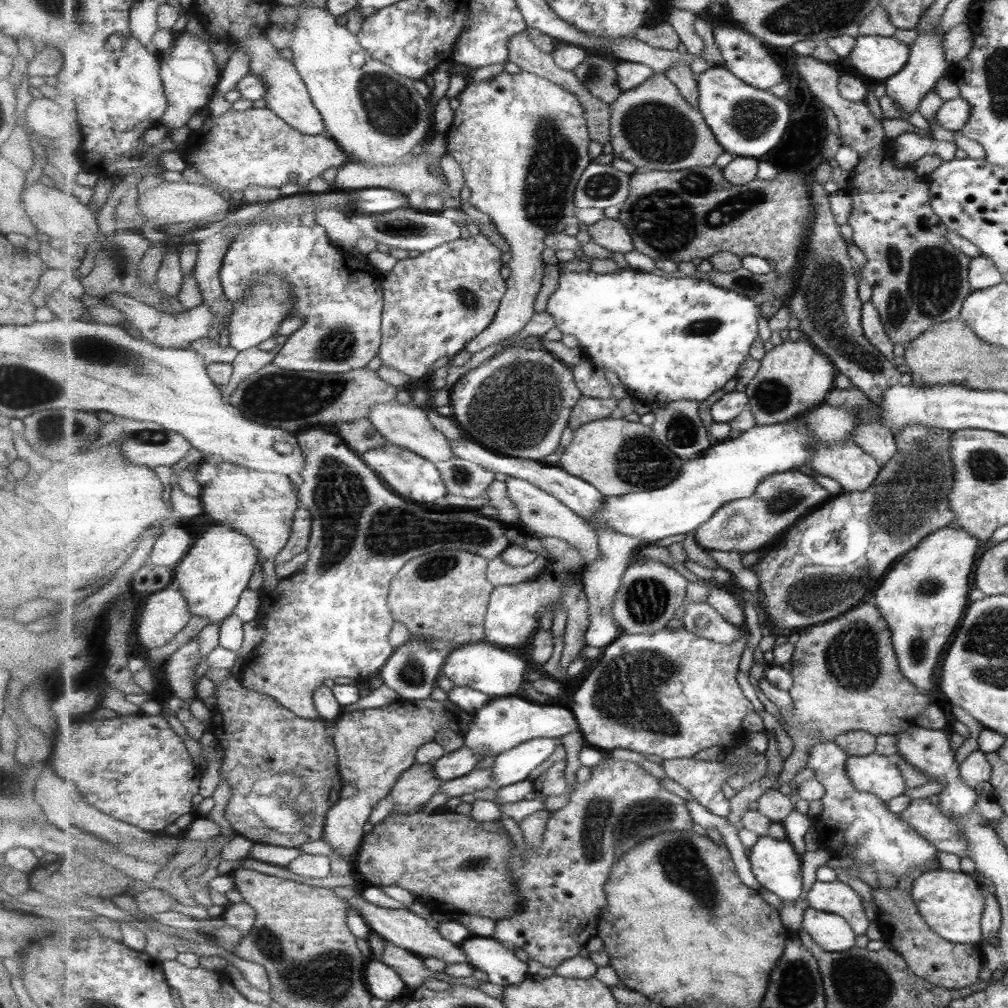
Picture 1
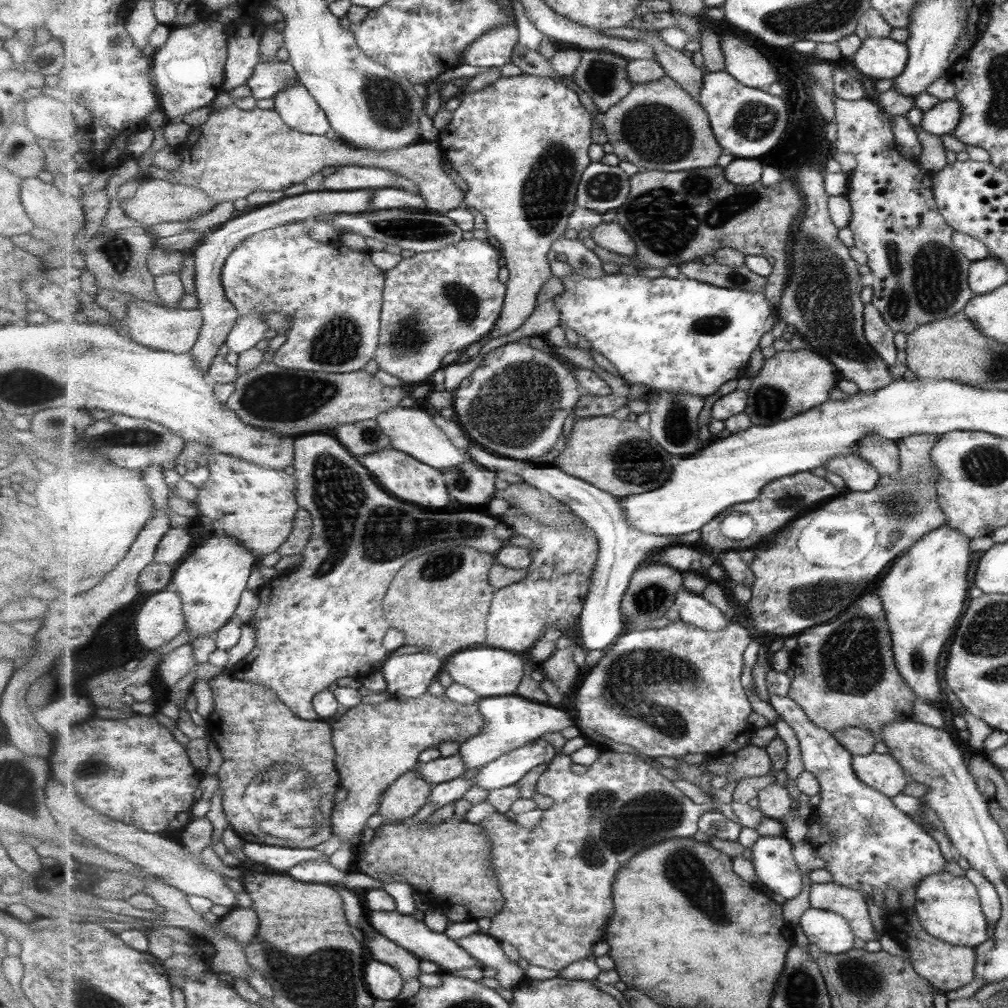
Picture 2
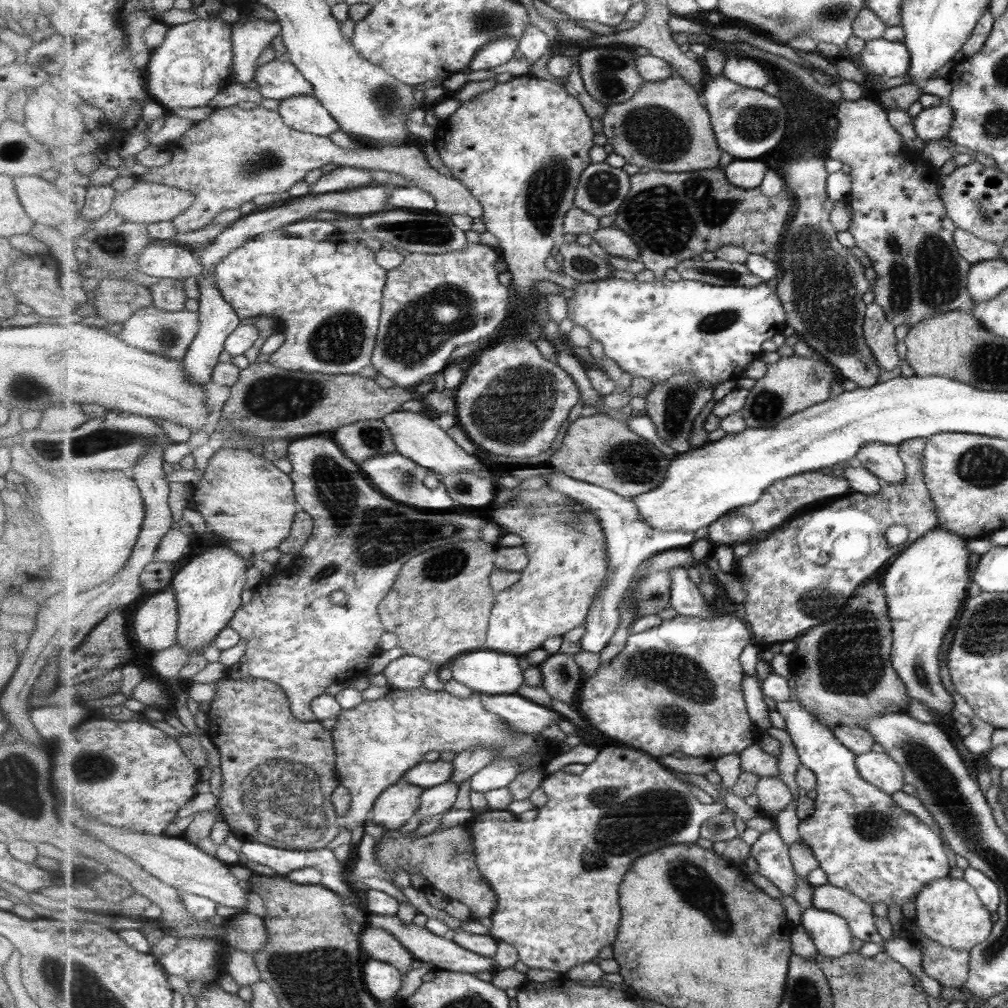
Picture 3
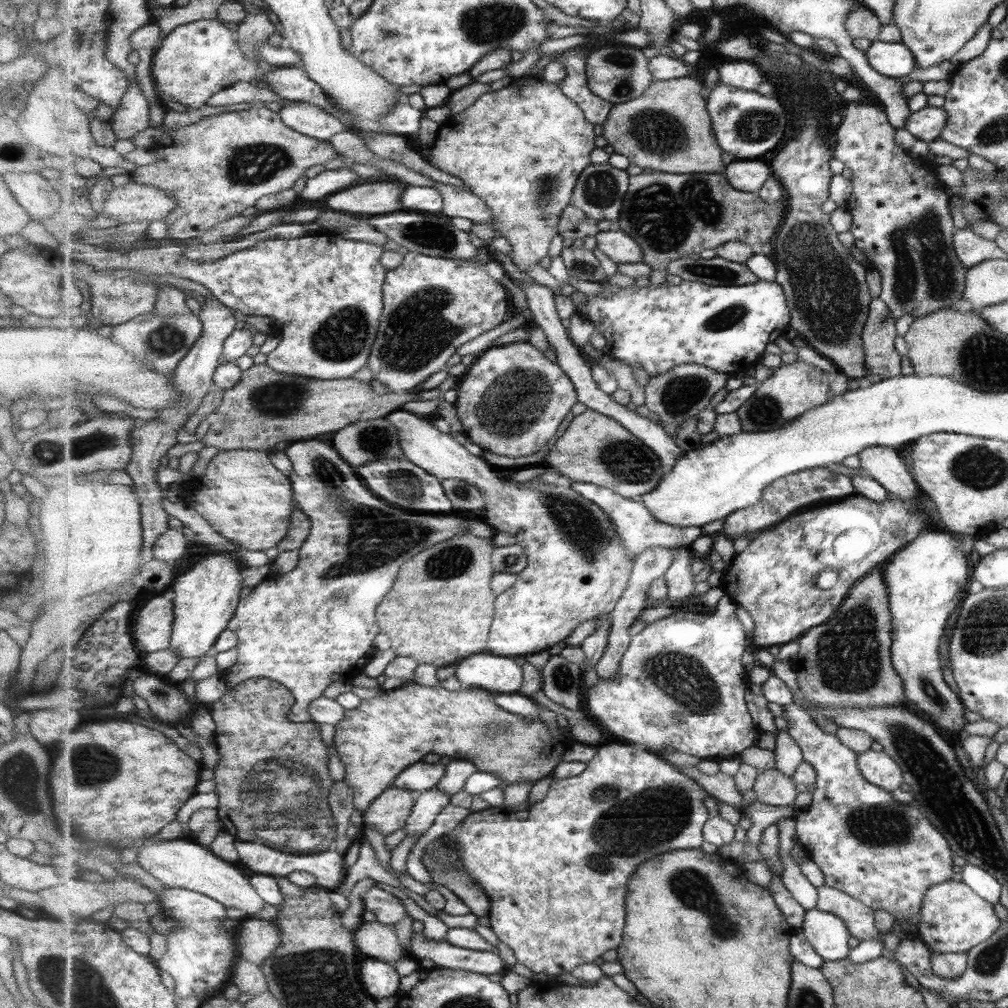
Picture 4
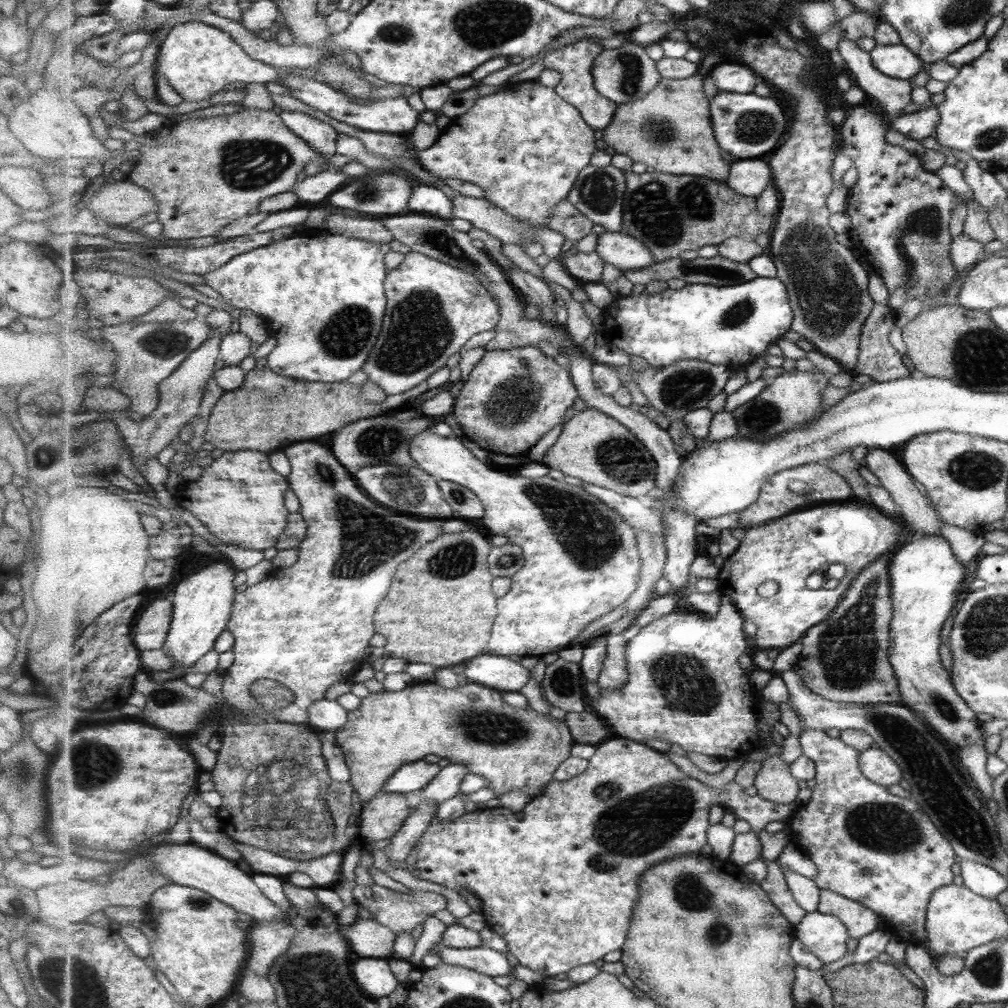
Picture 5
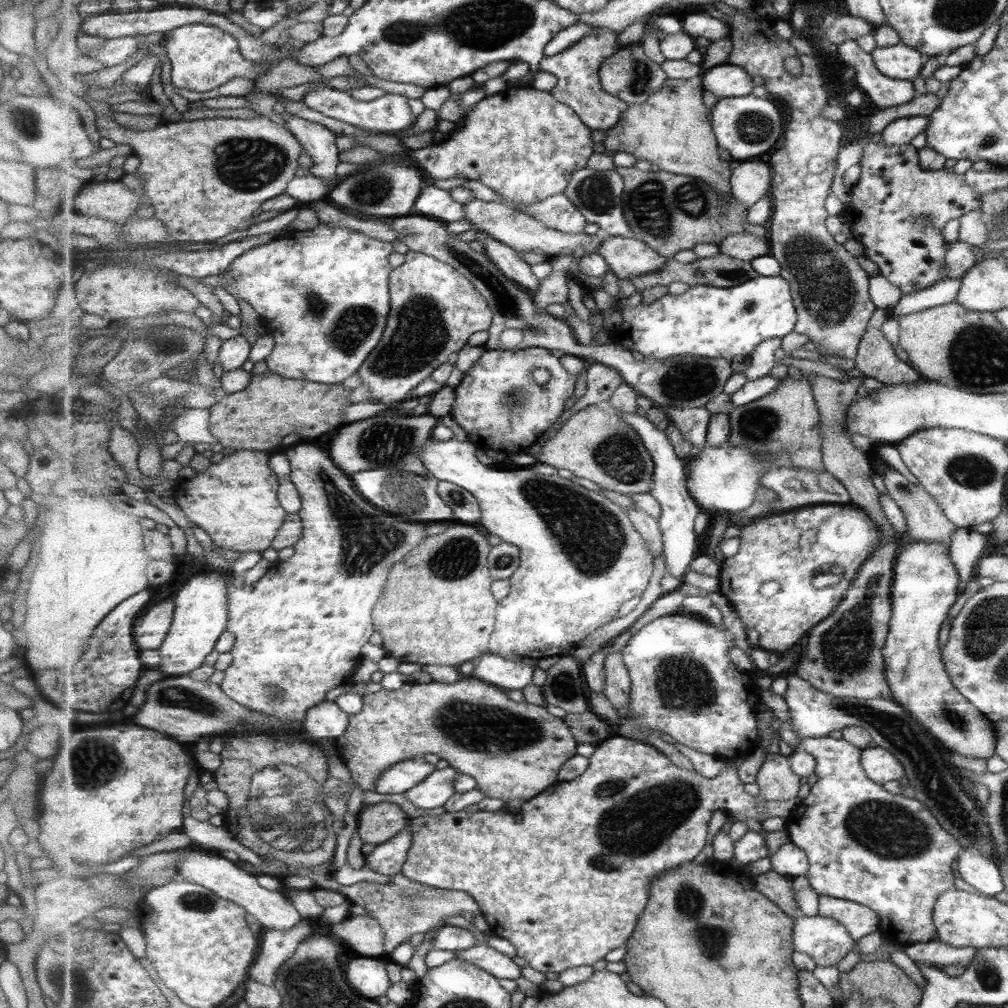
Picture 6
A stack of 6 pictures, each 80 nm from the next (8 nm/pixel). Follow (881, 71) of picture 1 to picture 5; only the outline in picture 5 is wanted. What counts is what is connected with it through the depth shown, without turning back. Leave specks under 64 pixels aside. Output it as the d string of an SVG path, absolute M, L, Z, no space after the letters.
M900 42L894 45L875 45L869 52L870 61L884 75L909 80L925 65L922 59Z

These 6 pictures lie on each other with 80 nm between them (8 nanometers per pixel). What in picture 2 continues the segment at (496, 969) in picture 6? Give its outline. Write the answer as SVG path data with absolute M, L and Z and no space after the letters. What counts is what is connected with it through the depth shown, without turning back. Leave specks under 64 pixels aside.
M367 910L367 920L370 925L379 933L393 942L401 945L405 950L411 951L419 959L423 961L431 961L437 964L441 971L453 972L454 970L463 970L463 968L480 967L483 968L481 962L473 959L471 954L467 952L456 940L453 940L447 933L435 932L427 926L422 920L417 920L415 916L404 915L399 911L371 911Z

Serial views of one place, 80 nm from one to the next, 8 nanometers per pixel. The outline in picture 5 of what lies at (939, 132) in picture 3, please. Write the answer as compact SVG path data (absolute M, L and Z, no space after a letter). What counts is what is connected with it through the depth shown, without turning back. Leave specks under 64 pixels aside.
M931 106L914 113L895 117L891 123L891 128L913 140L920 141L934 136L938 122L938 110L936 107Z

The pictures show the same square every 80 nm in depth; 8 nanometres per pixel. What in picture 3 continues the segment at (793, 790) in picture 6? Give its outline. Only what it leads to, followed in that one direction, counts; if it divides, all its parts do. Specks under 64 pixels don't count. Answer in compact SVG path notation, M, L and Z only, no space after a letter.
M779 776L762 777L756 788L756 796L759 798L759 809L774 817L787 809L795 798L790 786L787 786Z

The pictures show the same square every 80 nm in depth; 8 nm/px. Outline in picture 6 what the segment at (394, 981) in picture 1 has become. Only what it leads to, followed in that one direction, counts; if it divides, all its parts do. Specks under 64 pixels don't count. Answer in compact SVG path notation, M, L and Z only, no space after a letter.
M354 955L348 962L347 978L359 994L373 1000L379 996L385 996L391 988L387 959Z

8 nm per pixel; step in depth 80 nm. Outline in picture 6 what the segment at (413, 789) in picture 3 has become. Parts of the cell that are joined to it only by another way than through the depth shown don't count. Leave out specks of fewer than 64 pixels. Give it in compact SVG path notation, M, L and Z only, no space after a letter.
M378 802L359 813L357 830L363 843L380 845L407 829L409 820L399 804Z

